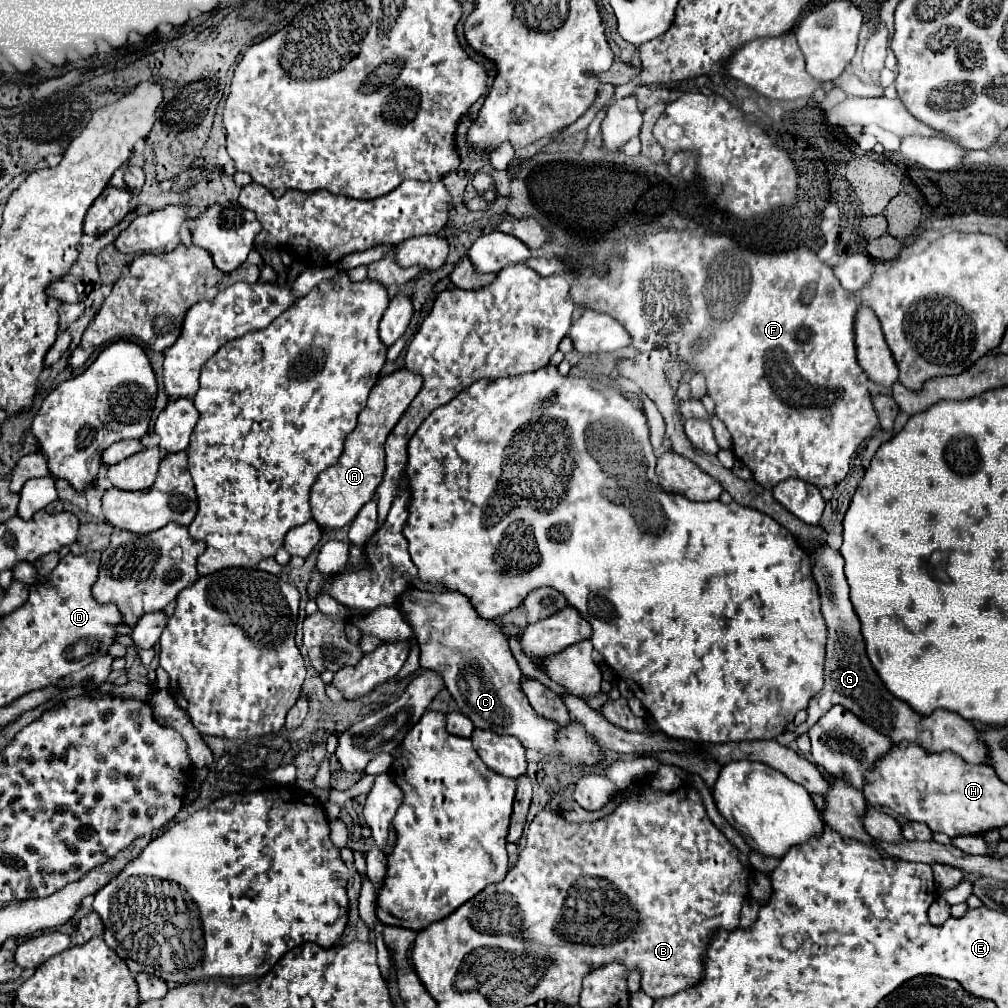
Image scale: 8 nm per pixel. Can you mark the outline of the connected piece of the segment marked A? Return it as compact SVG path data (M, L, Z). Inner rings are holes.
M406 368L396 370L378 380L368 396L366 408L358 416L358 426L348 434L344 442L344 452L338 462L326 468L312 486L310 504L312 504L312 518L322 528L342 528L350 524L360 508L370 502L376 494L378 484L384 476L384 442L404 410L410 406L412 398L420 392L422 378L416 372Z

